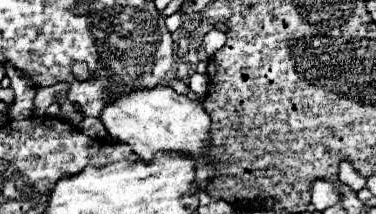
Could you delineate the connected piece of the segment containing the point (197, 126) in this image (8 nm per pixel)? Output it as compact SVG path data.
M171 86L143 88L127 96L119 96L103 110L101 122L113 138L129 144L133 152L143 160L151 162L159 152L179 152L195 160L195 186L203 188L213 180L213 174L221 168L219 162L209 160L203 152L203 146L211 142L209 134L209 116L203 110L201 102L195 102L187 96L177 94Z

